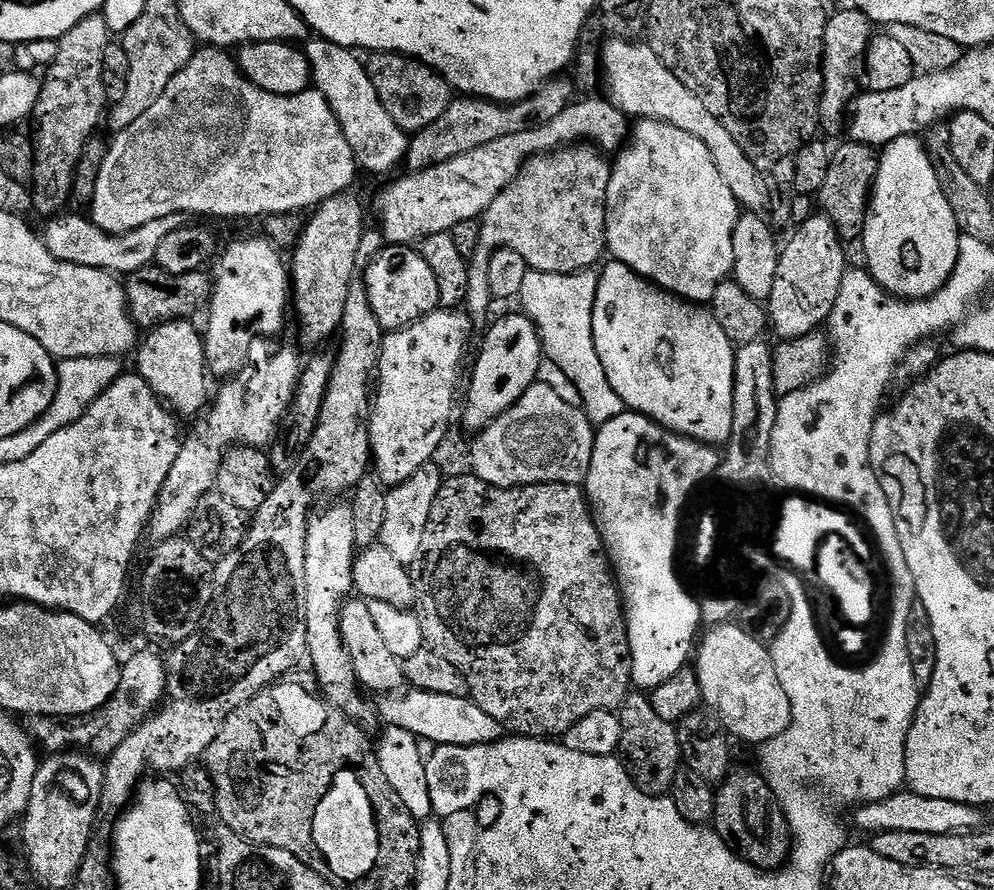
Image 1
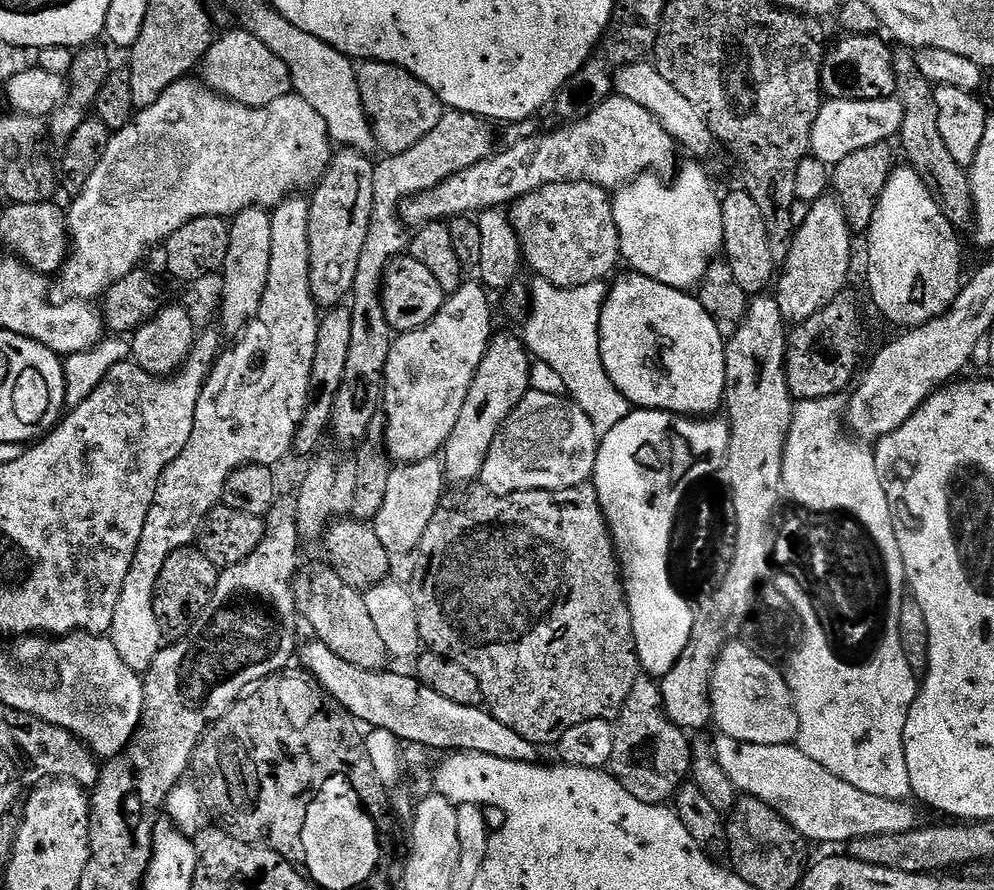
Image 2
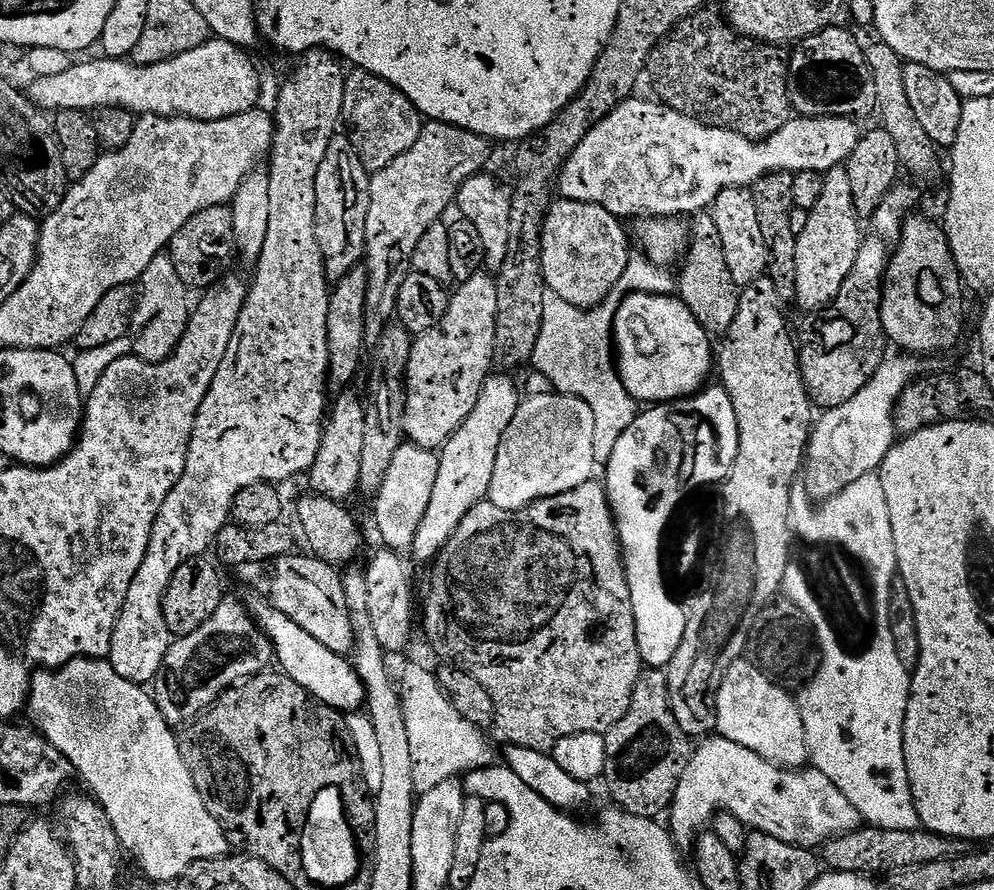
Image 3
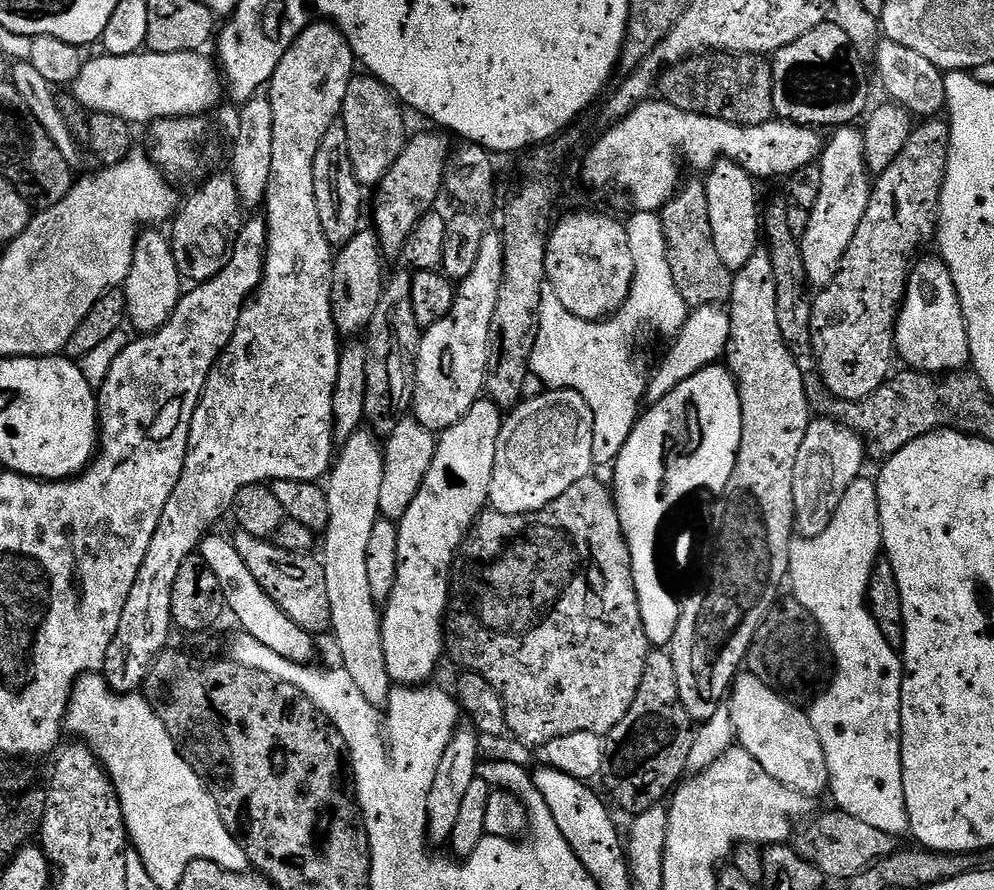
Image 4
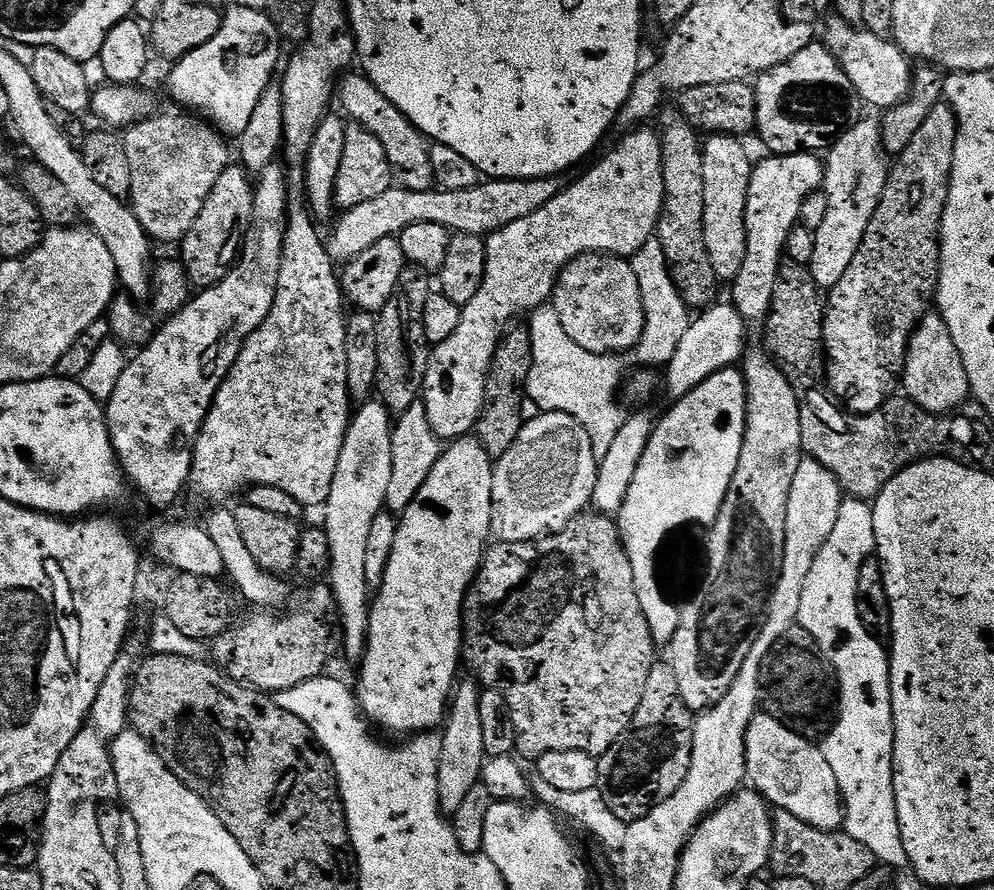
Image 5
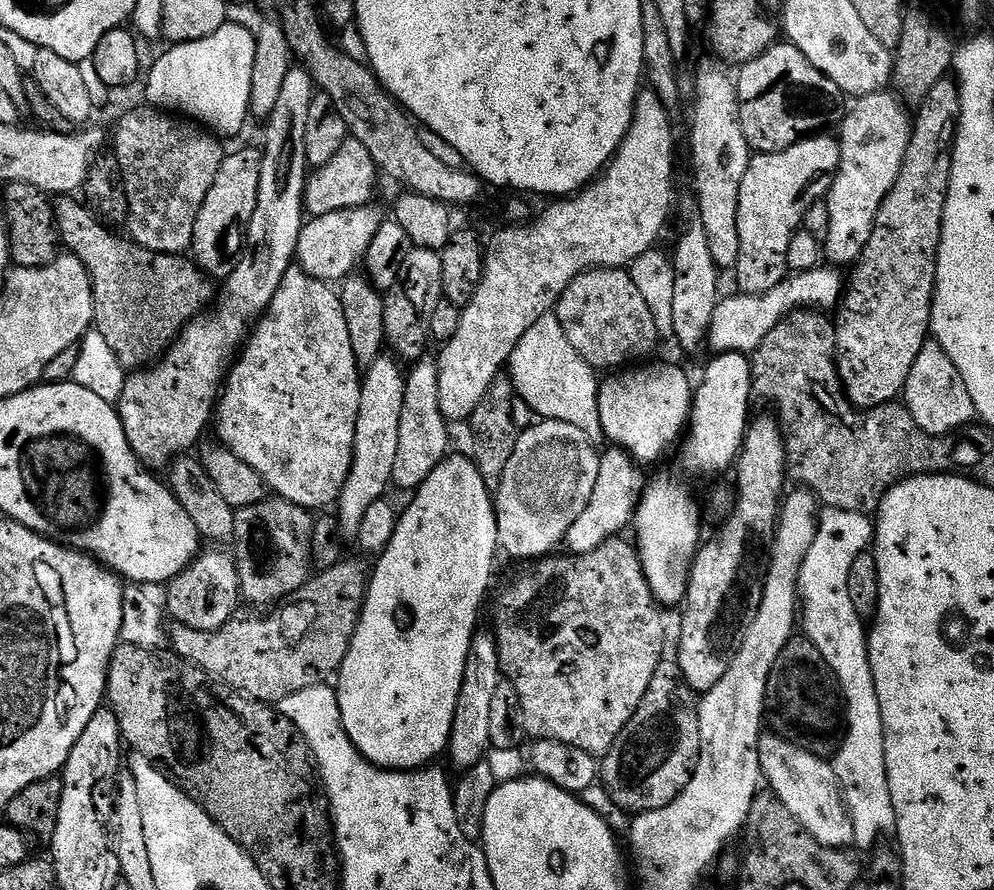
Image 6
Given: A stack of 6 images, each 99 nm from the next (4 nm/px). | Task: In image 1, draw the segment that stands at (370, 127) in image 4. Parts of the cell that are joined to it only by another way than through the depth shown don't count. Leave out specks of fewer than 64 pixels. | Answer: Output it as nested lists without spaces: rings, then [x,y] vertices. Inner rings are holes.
[[[377,52],[369,55],[366,65],[370,81],[377,90],[382,106],[388,108],[390,117],[404,133],[415,134],[421,132],[426,126],[430,126],[430,122],[438,122],[438,118],[442,118],[442,114],[446,114],[449,104],[454,99],[453,89],[448,87],[448,83],[438,73],[432,68],[427,68],[419,60],[411,60],[408,56],[400,55],[399,52]]]

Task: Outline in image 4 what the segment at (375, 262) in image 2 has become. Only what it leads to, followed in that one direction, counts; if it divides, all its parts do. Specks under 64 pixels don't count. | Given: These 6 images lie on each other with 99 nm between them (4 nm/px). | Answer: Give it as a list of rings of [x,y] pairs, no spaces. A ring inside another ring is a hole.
[[[439,131],[424,132],[407,141],[401,156],[392,165],[384,180],[375,189],[376,193],[376,228],[374,235],[378,247],[385,257],[399,257],[403,253],[406,242],[412,237],[416,223],[429,215],[439,198],[440,192],[446,188],[446,173],[450,163],[447,135]]]

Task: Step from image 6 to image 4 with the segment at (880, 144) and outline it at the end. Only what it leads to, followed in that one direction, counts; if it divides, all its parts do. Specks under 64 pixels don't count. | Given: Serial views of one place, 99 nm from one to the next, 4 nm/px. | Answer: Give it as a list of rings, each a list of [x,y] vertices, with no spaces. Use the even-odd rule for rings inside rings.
[[[859,127],[835,129],[832,141],[823,145],[818,157],[818,202],[808,213],[806,234],[800,239],[800,249],[809,285],[823,290],[838,274],[842,258],[854,242],[854,234],[866,214],[866,206],[872,197],[873,181],[864,157],[864,133]]]

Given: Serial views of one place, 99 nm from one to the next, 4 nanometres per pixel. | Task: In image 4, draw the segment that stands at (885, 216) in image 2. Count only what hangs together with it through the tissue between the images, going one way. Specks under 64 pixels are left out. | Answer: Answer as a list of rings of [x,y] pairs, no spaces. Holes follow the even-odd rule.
[[[923,260],[913,267],[908,278],[908,289],[904,295],[904,302],[900,305],[900,316],[896,319],[894,348],[899,359],[901,356],[912,367],[909,369],[913,373],[956,374],[967,369],[972,358],[961,306],[950,272],[943,260]]]

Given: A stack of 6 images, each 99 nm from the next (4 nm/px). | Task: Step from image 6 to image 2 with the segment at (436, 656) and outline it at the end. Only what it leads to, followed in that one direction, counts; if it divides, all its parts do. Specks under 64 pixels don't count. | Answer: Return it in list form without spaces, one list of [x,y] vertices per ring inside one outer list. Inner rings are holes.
[[[493,335],[492,340],[488,343],[486,354],[474,374],[470,394],[466,396],[466,403],[462,406],[462,414],[458,414],[458,422],[454,422],[454,430],[442,449],[444,471],[451,483],[453,480],[454,483],[460,484],[456,486],[468,486],[471,485],[468,484],[471,480],[473,482],[479,481],[480,471],[486,462],[486,454],[490,450],[490,446],[494,446],[494,438],[498,438],[498,430],[502,430],[506,418],[510,418],[510,414],[518,406],[518,402],[522,402],[522,398],[530,390],[532,366],[533,361],[530,359],[530,353],[519,335]]]

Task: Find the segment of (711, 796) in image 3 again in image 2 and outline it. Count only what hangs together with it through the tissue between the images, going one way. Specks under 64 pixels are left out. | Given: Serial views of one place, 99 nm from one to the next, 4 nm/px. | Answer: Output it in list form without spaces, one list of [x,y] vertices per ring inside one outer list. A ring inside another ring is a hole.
[[[723,734],[717,737],[714,740],[716,762],[737,793],[753,796],[770,806],[805,841],[817,840],[820,844],[844,846],[858,838],[906,834],[917,827],[916,812],[908,802],[878,798],[874,794],[866,794],[866,790],[850,786],[850,782],[830,774],[826,766],[818,766],[818,762],[802,754],[798,746],[762,746]]]

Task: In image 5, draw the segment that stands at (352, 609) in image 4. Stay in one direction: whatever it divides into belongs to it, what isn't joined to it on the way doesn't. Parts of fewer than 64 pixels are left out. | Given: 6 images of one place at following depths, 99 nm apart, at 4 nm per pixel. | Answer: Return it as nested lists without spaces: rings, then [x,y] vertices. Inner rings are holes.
[[[369,398],[355,409],[348,422],[342,454],[338,454],[338,470],[334,470],[328,501],[322,505],[322,527],[328,535],[326,580],[336,599],[342,652],[355,662],[363,661],[368,646],[370,589],[366,582],[366,542],[374,518],[378,518],[386,505],[386,489],[390,486],[392,469],[393,427],[393,413],[379,398]]]

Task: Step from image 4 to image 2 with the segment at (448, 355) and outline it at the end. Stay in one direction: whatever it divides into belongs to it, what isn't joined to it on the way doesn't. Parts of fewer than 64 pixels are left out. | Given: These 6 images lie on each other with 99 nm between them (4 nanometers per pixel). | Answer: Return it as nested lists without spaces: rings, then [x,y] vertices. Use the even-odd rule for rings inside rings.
[[[465,282],[462,287],[445,299],[438,314],[426,326],[413,332],[399,333],[392,341],[392,349],[384,367],[384,447],[397,465],[431,460],[443,449],[444,443],[462,414],[466,396],[474,382],[474,374],[482,362],[492,340],[492,304],[488,301],[489,289],[479,282]]]

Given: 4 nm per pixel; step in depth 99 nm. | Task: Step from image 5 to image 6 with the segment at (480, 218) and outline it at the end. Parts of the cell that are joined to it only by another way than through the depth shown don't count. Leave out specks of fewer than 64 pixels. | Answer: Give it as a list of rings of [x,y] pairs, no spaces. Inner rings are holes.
[[[369,204],[309,219],[296,247],[297,265],[311,277],[327,284],[346,280],[363,261],[370,243],[383,224],[384,214],[374,207]]]

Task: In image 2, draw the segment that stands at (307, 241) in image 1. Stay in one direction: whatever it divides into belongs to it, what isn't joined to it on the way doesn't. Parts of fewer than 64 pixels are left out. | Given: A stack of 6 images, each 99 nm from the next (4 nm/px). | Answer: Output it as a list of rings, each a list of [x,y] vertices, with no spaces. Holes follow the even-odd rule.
[[[341,147],[333,151],[324,177],[311,193],[308,269],[310,294],[316,299],[317,309],[335,308],[351,297],[358,257],[362,254],[362,246],[366,246],[366,230],[370,230],[370,214],[374,206],[373,167],[373,161],[368,161],[363,153]]]

